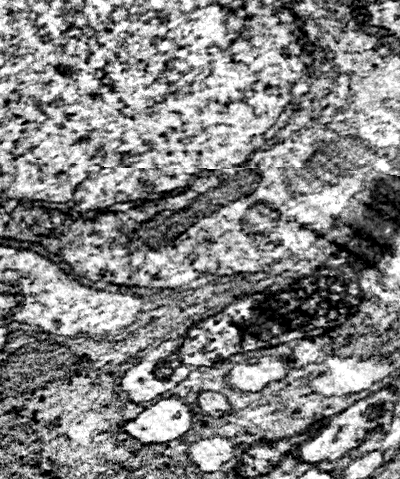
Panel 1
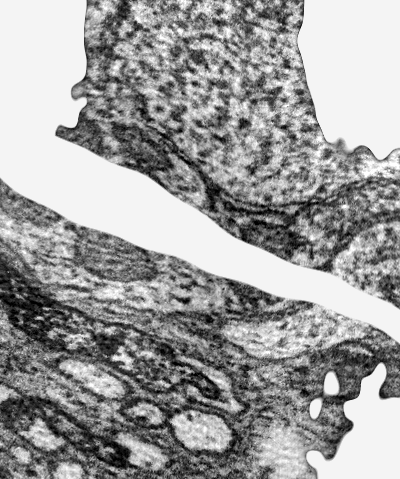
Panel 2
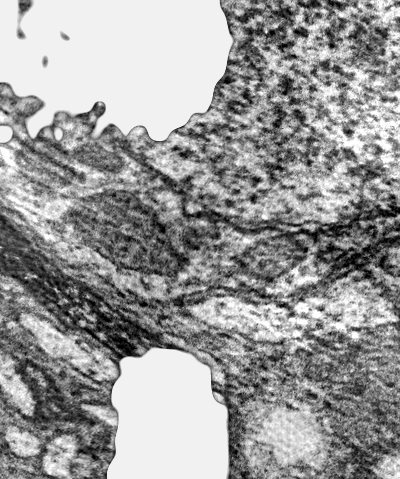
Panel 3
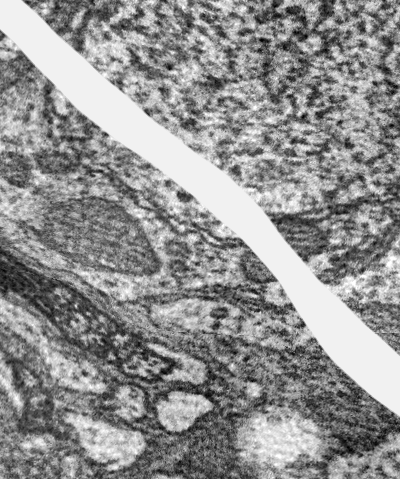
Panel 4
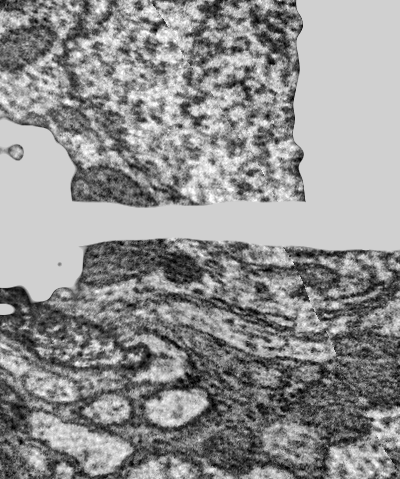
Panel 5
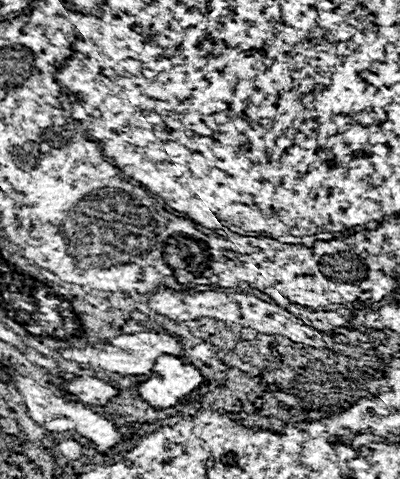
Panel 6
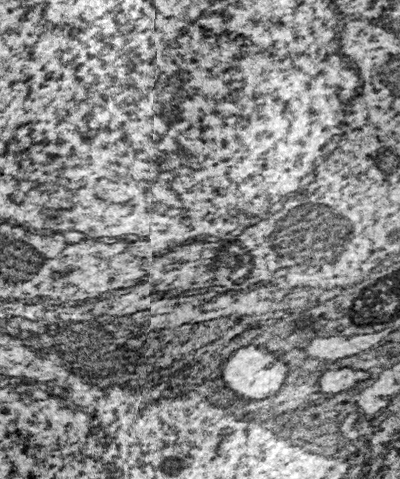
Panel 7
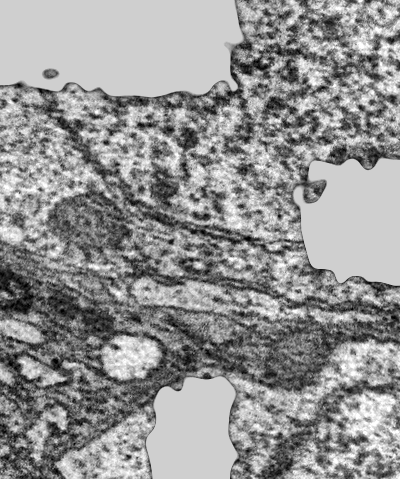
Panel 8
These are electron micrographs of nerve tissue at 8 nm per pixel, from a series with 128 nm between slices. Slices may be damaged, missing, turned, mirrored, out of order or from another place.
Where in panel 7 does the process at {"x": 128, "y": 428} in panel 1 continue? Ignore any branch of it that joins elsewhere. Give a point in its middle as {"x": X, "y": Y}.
{"x": 251, "y": 371}

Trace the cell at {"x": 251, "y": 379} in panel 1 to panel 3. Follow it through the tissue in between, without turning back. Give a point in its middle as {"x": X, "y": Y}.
{"x": 90, "y": 361}

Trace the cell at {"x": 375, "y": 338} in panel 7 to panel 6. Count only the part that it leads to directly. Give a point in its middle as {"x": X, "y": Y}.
{"x": 133, "y": 354}

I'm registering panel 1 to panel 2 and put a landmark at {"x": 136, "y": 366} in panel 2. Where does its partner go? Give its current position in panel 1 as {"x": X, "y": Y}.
{"x": 246, "y": 348}

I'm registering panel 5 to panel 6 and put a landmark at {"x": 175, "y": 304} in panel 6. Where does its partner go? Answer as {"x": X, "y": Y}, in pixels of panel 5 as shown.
{"x": 168, "y": 310}

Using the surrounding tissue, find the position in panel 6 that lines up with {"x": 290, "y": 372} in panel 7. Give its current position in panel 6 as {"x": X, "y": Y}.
{"x": 125, "y": 375}

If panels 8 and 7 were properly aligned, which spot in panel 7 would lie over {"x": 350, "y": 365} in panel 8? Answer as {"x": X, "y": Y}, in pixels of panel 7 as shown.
{"x": 55, "y": 355}

